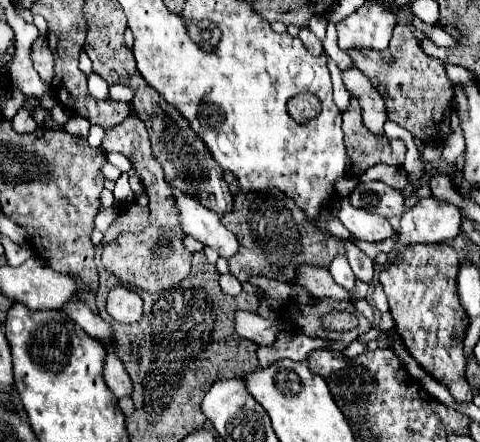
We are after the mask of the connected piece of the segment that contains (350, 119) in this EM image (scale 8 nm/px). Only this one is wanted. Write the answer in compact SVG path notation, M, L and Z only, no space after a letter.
M351 95L347 109L342 113L342 130L345 133L345 149L351 165L347 175L363 173L367 167L387 163L401 167L405 159L405 143L401 139L389 139L385 135L371 133L361 119L361 105Z

